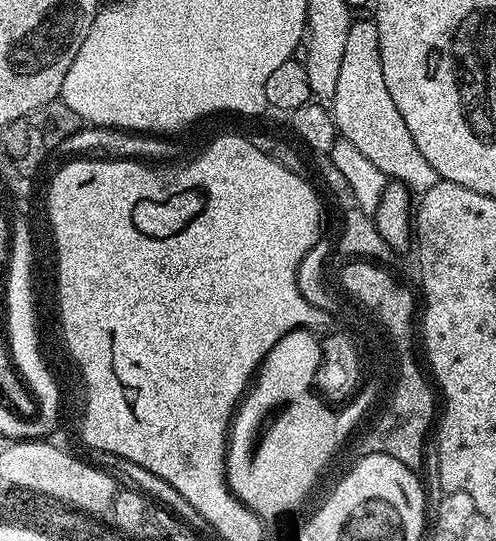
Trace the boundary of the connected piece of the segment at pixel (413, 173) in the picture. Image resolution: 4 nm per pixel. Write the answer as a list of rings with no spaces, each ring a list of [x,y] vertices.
[[[357,19],[351,23],[348,36],[346,36],[335,96],[330,101],[330,111],[335,118],[337,133],[343,139],[353,143],[389,179],[407,185],[409,191],[416,194],[422,194],[439,180],[437,171],[418,150],[414,138],[410,137],[410,130],[407,129],[406,122],[402,121],[402,116],[398,114],[394,98],[390,97],[390,90],[387,89],[385,78],[382,75],[378,30],[375,21],[371,19],[360,21]]]

